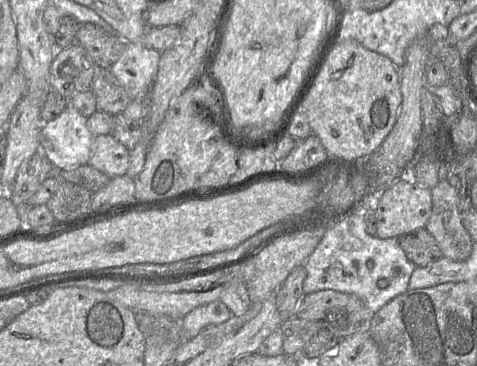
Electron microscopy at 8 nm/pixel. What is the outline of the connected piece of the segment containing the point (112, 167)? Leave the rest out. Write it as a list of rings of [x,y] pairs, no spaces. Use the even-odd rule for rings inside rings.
[[[111,134],[94,136],[88,165],[109,177],[125,175],[130,163],[130,150]]]

